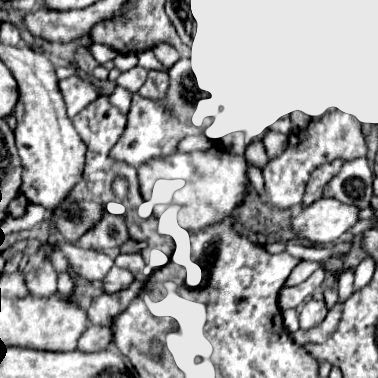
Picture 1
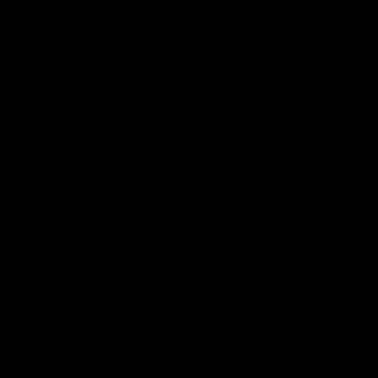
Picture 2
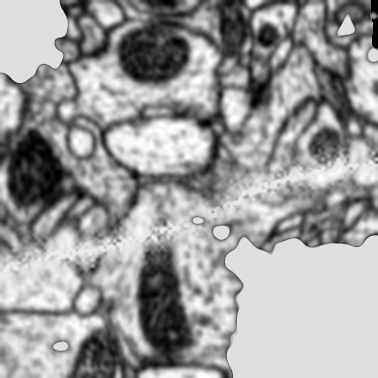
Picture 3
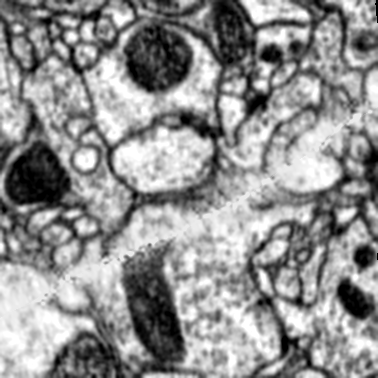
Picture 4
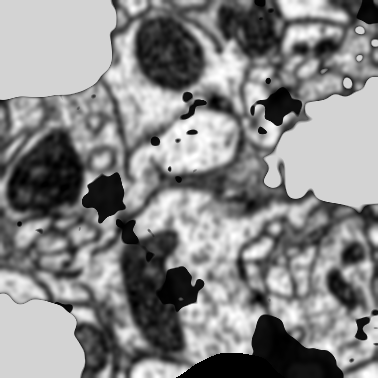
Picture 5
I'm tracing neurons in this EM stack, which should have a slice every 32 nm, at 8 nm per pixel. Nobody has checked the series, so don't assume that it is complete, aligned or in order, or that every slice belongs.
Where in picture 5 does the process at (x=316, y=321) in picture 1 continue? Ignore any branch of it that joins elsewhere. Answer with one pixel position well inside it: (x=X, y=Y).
(x=278, y=281)

